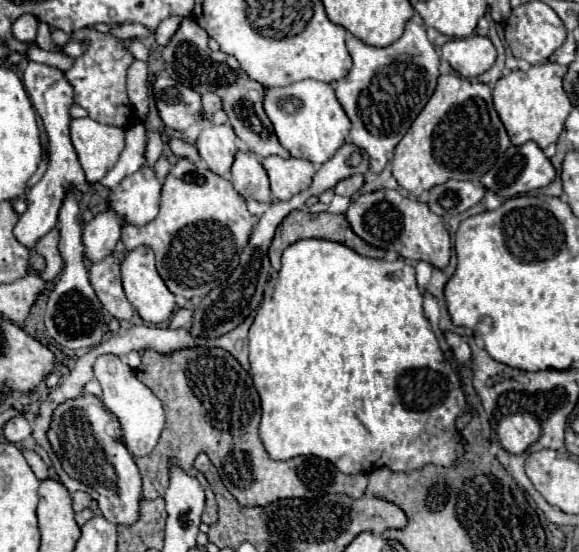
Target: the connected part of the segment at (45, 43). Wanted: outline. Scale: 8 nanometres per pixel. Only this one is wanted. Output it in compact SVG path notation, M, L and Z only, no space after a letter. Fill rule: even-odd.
M39 24L39 32L37 32L37 46L41 48L41 50L49 50L49 52L55 52L57 48L55 48L55 44L51 42L51 38L49 38L49 34L51 34L51 28L47 26L47 24Z

